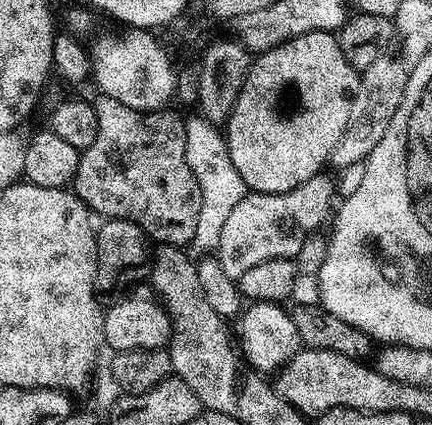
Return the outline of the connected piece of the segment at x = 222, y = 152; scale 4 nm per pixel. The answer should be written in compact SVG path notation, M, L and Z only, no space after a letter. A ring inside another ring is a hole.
M196 117L186 120L185 157L189 161L189 169L193 169L193 177L197 177L197 185L201 185L201 217L197 217L197 233L193 243L200 247L200 252L207 253L218 248L225 217L233 213L233 205L237 205L249 189L229 157L224 132L207 119Z

